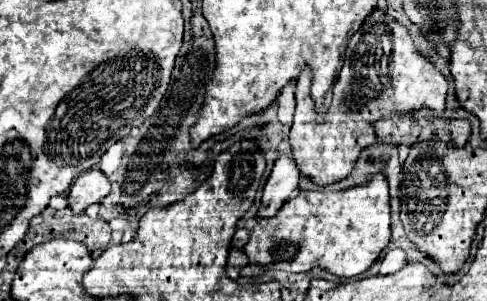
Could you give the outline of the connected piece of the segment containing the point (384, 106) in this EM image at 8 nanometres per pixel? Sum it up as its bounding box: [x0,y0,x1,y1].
[290,10,446,186]

